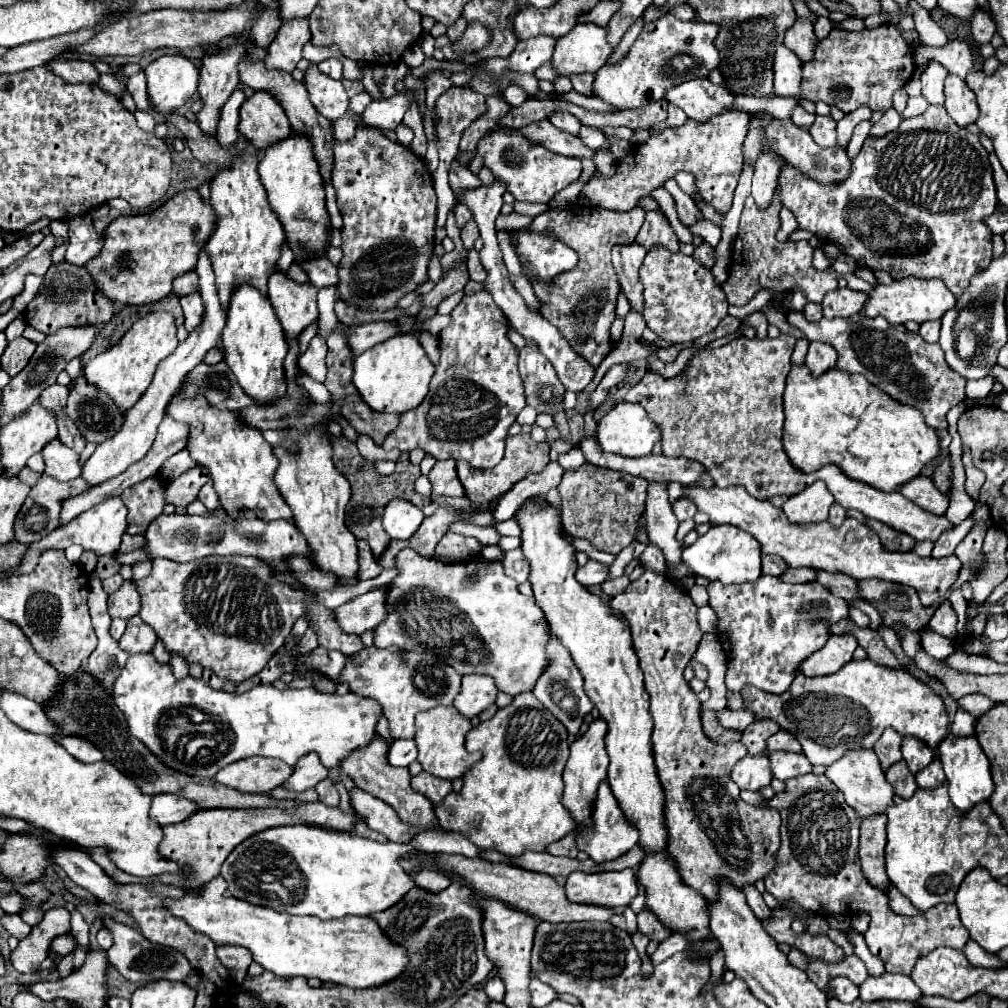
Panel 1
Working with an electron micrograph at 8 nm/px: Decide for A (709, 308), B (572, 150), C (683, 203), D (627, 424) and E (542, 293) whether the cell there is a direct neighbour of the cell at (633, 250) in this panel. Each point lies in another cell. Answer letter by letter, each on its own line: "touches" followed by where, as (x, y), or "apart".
A: touches (640, 282)
B: apart
C: apart
D: apart
E: touches (612, 262)

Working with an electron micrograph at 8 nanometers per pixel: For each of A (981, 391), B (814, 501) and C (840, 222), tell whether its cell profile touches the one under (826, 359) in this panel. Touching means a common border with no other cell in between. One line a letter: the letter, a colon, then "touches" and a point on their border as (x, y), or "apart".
A: apart
B: apart
C: apart

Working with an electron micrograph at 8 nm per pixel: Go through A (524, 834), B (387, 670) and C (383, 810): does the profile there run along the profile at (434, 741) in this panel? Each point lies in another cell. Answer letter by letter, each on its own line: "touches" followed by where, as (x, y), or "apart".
A: touches (469, 751)
B: touches (425, 711)
C: apart

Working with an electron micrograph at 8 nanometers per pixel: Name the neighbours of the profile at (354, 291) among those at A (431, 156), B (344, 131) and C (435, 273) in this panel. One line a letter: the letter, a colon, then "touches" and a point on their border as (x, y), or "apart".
A: touches (427, 166)
B: touches (348, 139)
C: touches (428, 265)

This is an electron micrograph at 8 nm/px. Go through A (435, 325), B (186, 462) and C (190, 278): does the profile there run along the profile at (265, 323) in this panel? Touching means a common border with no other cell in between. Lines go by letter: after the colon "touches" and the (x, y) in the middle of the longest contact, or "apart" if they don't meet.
A: apart
B: apart
C: apart

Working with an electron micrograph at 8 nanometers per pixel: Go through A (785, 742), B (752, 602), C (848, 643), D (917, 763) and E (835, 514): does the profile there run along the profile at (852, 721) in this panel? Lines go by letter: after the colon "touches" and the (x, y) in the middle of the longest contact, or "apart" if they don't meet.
A: touches (794, 737)
B: touches (770, 692)
C: touches (823, 675)
D: touches (921, 740)
E: apart

